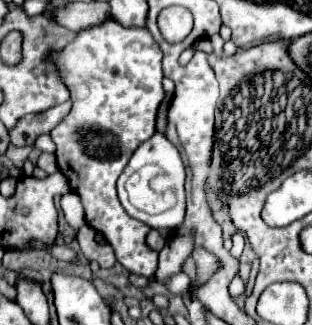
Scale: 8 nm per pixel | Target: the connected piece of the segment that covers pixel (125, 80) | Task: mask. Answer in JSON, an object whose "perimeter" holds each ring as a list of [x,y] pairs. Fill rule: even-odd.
{"perimeter":[[[114,18],[98,26],[84,28],[76,34],[76,38],[60,50],[50,52],[50,60],[56,66],[62,82],[68,86],[72,110],[52,132],[52,140],[56,144],[56,160],[60,172],[68,178],[70,190],[80,194],[82,206],[86,210],[86,222],[98,230],[106,242],[114,248],[116,260],[132,274],[154,278],[158,268],[158,252],[146,246],[148,226],[144,222],[136,222],[124,214],[120,200],[116,196],[116,180],[128,164],[134,150],[148,140],[156,132],[156,112],[164,98],[162,90],[162,50],[156,46],[152,34],[146,28],[126,28],[120,26]]]}

